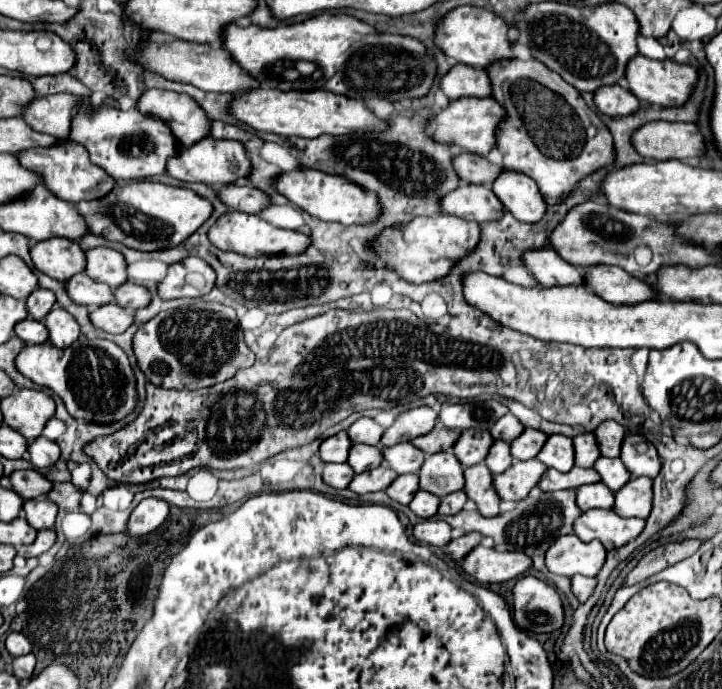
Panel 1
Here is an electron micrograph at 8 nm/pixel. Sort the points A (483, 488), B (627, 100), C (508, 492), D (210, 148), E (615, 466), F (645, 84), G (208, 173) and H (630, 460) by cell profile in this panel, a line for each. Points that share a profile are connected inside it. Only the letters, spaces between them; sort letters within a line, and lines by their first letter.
A
B
C
D G
E
F
H

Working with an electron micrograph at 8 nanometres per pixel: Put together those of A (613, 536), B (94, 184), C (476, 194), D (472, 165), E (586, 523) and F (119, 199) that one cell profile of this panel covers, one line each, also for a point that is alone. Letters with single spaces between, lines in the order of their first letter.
A E
B
C
D
F

